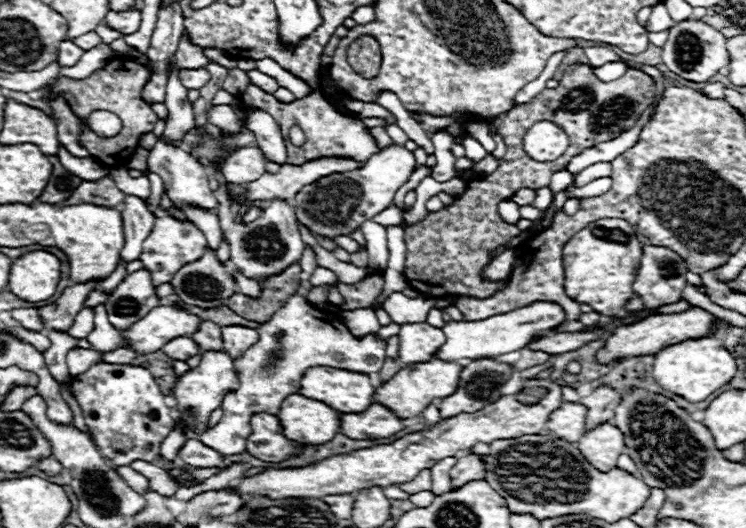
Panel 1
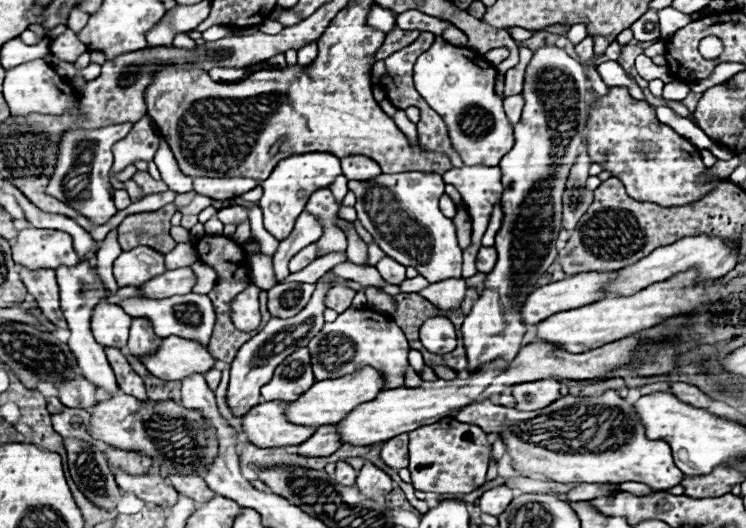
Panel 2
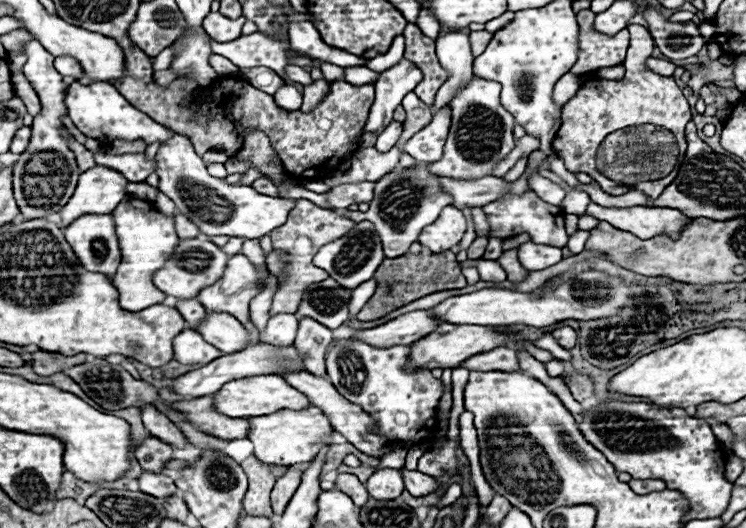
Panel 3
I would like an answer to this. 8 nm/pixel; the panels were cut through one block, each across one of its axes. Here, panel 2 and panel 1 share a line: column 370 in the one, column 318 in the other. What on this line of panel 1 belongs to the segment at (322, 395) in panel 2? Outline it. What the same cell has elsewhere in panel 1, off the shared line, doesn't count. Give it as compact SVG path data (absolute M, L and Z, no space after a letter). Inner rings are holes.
M312 368L302 380L304 396L320 400L338 412L358 414L372 404L374 386L368 374L338 370L338 368Z

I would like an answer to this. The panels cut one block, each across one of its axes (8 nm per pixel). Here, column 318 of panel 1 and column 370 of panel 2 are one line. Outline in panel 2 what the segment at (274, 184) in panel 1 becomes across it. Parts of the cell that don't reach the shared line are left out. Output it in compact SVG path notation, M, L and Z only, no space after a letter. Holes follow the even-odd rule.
M346 156L342 158L342 172L348 180L370 180L380 172L378 164L368 156Z

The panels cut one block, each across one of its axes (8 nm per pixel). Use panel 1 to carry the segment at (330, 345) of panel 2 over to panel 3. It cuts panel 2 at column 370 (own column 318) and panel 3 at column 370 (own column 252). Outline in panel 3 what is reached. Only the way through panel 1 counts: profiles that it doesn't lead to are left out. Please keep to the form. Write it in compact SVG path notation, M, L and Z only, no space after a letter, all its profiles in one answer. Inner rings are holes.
M350 320L334 330L332 346L326 354L326 372L336 390L350 402L362 406L364 412L376 418L376 432L390 436L398 442L419 443L424 427L433 427L427 420L435 420L436 408L444 396L444 384L434 378L430 370L406 372L406 362L410 356L410 346L390 346L376 348L364 342L352 340L356 328L350 328Z

